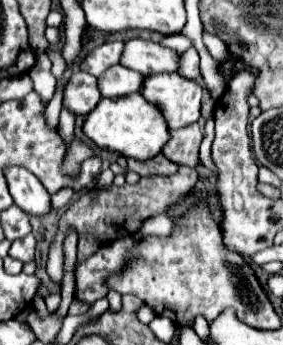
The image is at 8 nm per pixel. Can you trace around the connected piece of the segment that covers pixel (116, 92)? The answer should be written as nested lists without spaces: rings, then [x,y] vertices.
[[[121,64],[111,66],[109,70],[105,70],[105,74],[101,74],[101,78],[97,78],[97,88],[101,90],[103,96],[109,98],[139,92],[141,84],[143,84],[143,74],[123,68]]]

